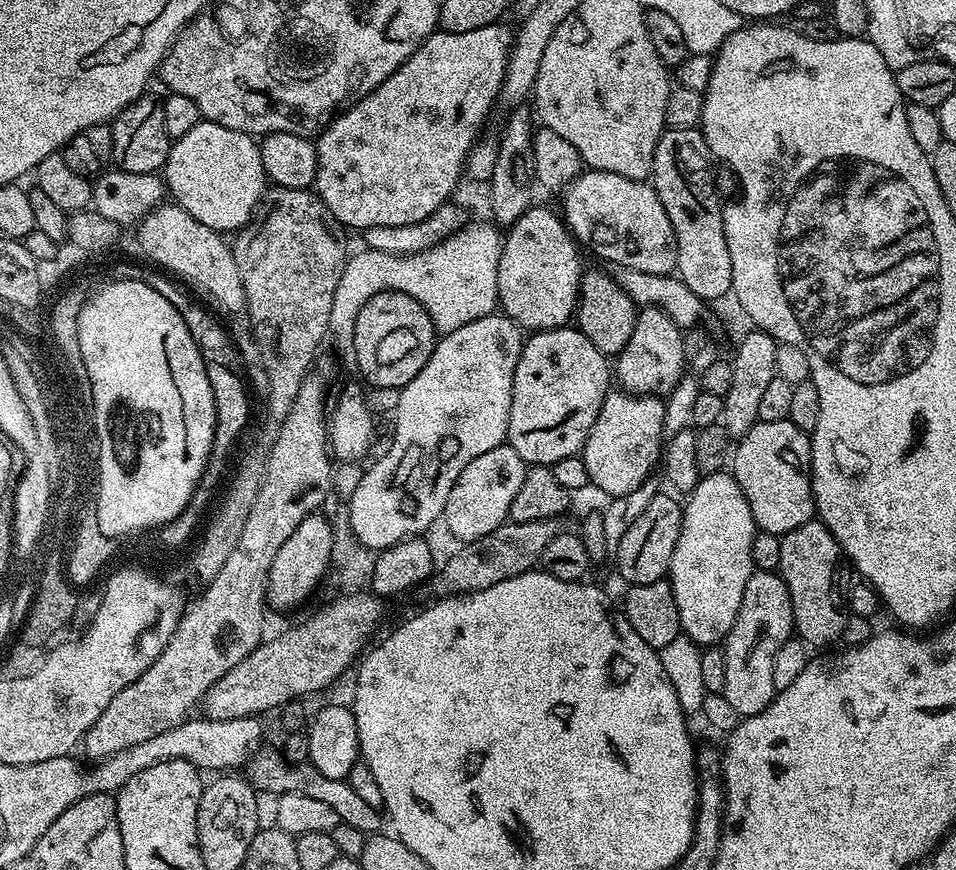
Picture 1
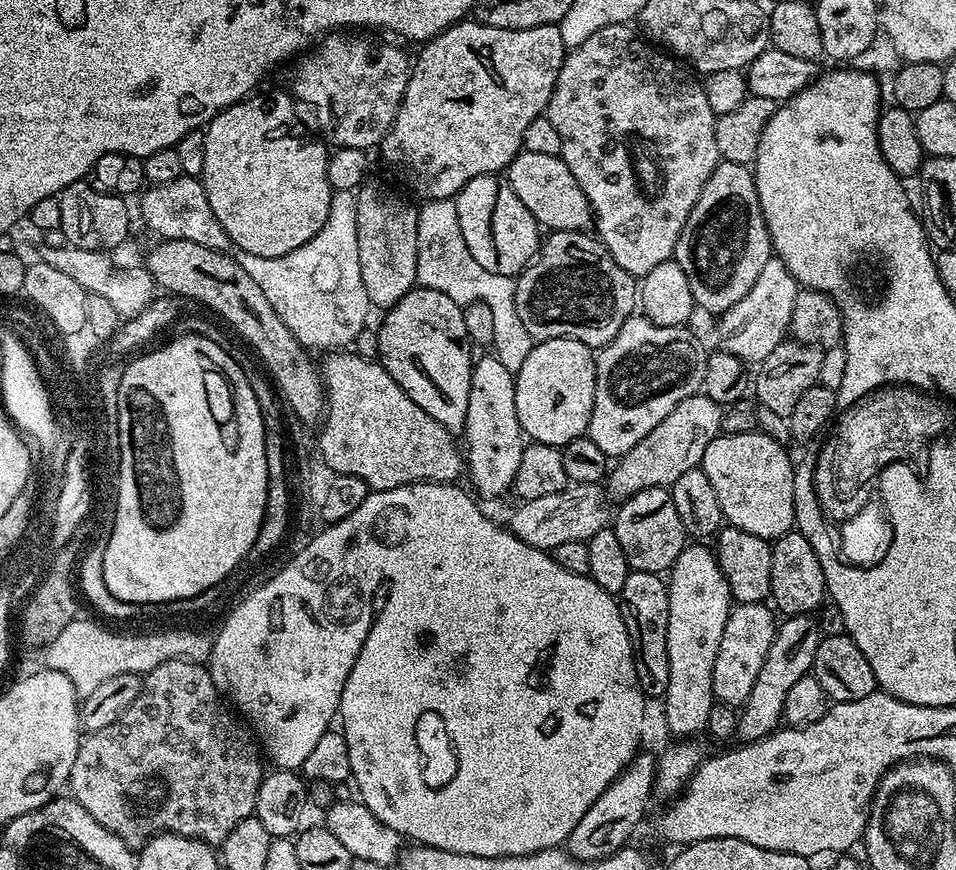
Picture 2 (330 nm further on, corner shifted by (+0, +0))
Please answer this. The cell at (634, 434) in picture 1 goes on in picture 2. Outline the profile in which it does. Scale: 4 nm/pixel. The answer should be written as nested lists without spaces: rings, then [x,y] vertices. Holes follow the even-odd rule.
[[[633,315],[596,356],[596,389],[586,435],[610,458],[624,456],[683,399],[697,395],[704,383],[706,348],[687,327],[667,328]]]

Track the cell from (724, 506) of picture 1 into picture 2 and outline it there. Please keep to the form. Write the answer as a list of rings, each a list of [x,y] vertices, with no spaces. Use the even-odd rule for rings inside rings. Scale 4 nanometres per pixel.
[[[692,542],[684,547],[670,569],[668,584],[670,630],[666,630],[666,654],[670,654],[670,682],[666,686],[662,704],[664,716],[668,719],[668,728],[676,738],[696,738],[699,732],[703,733],[708,727],[710,710],[714,703],[714,658],[718,658],[718,646],[722,646],[722,630],[726,630],[728,615],[734,607],[728,583],[716,561],[715,551],[711,547],[703,548],[700,544],[703,543]]]

